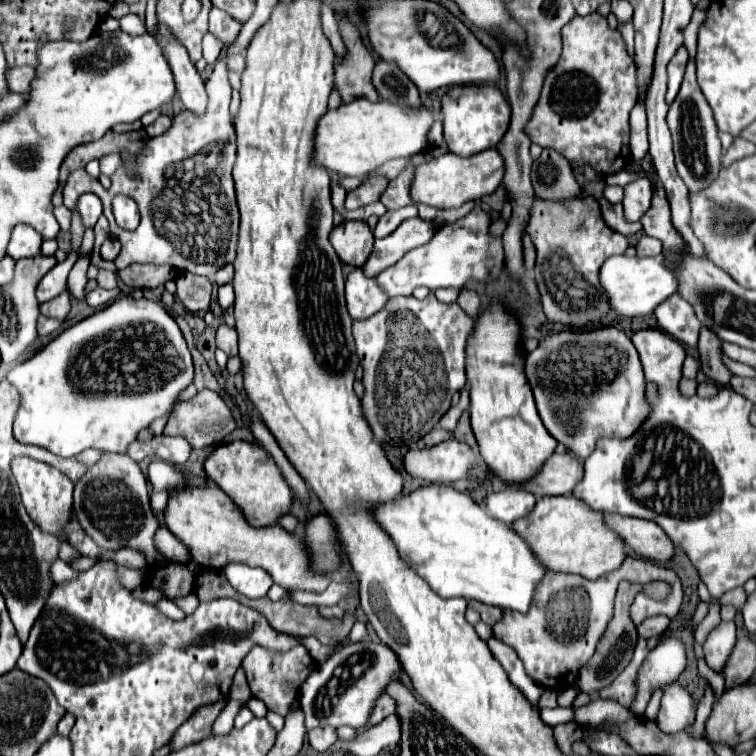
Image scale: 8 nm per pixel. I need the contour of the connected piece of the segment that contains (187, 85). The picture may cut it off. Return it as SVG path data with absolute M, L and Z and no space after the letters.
M157 22L157 28L155 28L155 42L159 44L159 48L163 48L163 54L171 64L177 96L181 98L185 108L193 110L195 114L203 114L207 108L205 84L195 64L189 60L189 54L183 48L183 44L175 40L175 34L171 32L171 28L167 28L167 24L161 24L161 22Z

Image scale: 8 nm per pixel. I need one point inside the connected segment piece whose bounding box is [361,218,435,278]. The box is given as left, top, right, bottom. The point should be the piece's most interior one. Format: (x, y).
(415, 232)

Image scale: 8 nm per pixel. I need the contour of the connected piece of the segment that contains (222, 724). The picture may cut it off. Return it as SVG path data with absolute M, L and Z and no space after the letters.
M229 700L229 704L223 708L223 712L217 716L213 724L213 734L229 734L233 730L233 720L239 714L239 708L245 704L239 704L239 700Z

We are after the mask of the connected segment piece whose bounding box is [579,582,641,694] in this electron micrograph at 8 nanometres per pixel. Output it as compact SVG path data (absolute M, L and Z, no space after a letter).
M623 582L619 586L617 598L615 598L615 614L611 618L611 624L607 626L607 632L603 634L603 640L599 640L595 656L591 656L591 660L579 670L579 688L583 692L587 692L587 694L599 692L607 684L611 684L625 670L625 666L631 662L631 656L633 656L633 650L635 650L635 644L637 644L639 636L637 636L635 624L629 618L629 606L633 604L633 598L639 590L641 590L641 586L629 584L629 582Z

